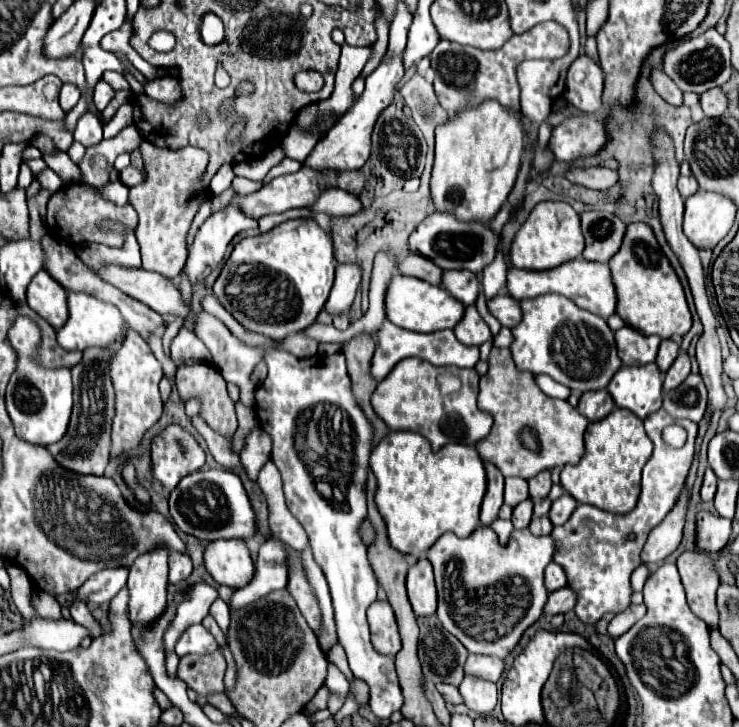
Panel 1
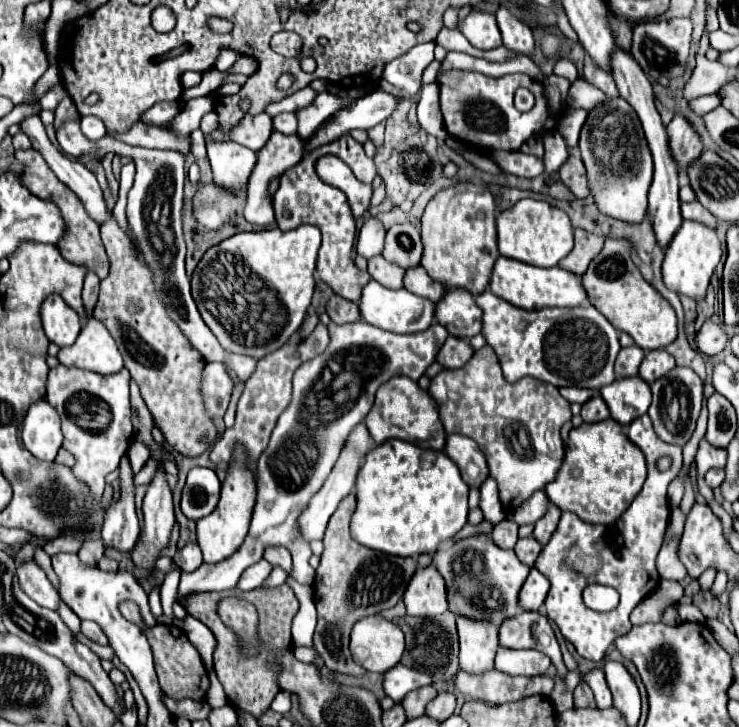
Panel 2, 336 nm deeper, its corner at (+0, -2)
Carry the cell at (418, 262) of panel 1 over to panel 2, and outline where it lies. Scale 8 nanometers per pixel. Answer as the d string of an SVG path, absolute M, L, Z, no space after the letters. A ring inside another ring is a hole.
M380 255L376 259L368 259L368 273L372 275L372 279L376 279L378 283L382 283L388 289L400 289L402 287L404 269L388 263Z

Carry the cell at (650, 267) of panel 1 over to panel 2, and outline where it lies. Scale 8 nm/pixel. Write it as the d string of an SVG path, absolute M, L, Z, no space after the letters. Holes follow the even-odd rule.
M606 239L600 255L590 263L580 283L588 295L588 303L594 305L616 329L628 333L644 351L664 349L676 339L676 313L672 305L644 281L632 259L630 243L624 239Z

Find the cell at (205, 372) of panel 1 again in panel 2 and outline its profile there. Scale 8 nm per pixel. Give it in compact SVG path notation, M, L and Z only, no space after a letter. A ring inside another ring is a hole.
M114 217L102 225L102 241L110 261L110 273L100 281L94 319L100 319L116 339L124 357L124 367L140 385L142 399L166 443L186 457L196 457L208 451L218 437L200 399L200 377L206 361L168 317L164 305L156 297L150 269L138 253L130 249L130 241L120 231Z

